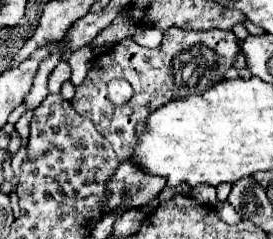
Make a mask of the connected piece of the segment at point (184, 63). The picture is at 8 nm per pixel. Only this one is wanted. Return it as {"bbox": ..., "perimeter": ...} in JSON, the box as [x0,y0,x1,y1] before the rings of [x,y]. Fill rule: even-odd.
{"bbox":[72,28,240,162],"perimeter":[[[170,28],[164,34],[162,46],[156,50],[144,48],[136,44],[132,38],[126,38],[114,44],[106,54],[102,54],[102,58],[96,56],[92,60],[86,80],[76,88],[72,106],[78,114],[94,122],[98,132],[102,132],[102,136],[106,136],[114,146],[118,160],[124,162],[130,158],[130,152],[134,148],[134,134],[142,130],[144,120],[150,112],[154,112],[170,100],[206,92],[214,82],[220,82],[224,78],[238,50],[240,48],[236,44],[236,36],[230,30],[194,32]],[[114,78],[128,80],[134,86],[134,96],[130,98],[130,102],[122,106],[114,106],[106,96],[106,86]]]}

